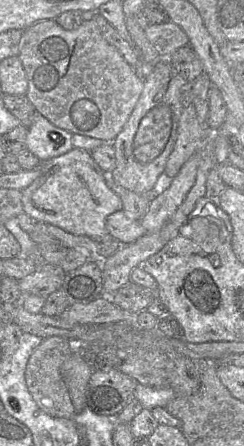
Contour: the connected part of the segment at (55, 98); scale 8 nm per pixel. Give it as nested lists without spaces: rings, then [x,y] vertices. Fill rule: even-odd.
[[[53,19],[33,24],[23,32],[18,57],[28,82],[27,99],[39,114],[72,134],[112,142],[128,121],[143,91],[143,77],[103,37],[92,19],[83,21],[74,30],[64,29]]]

